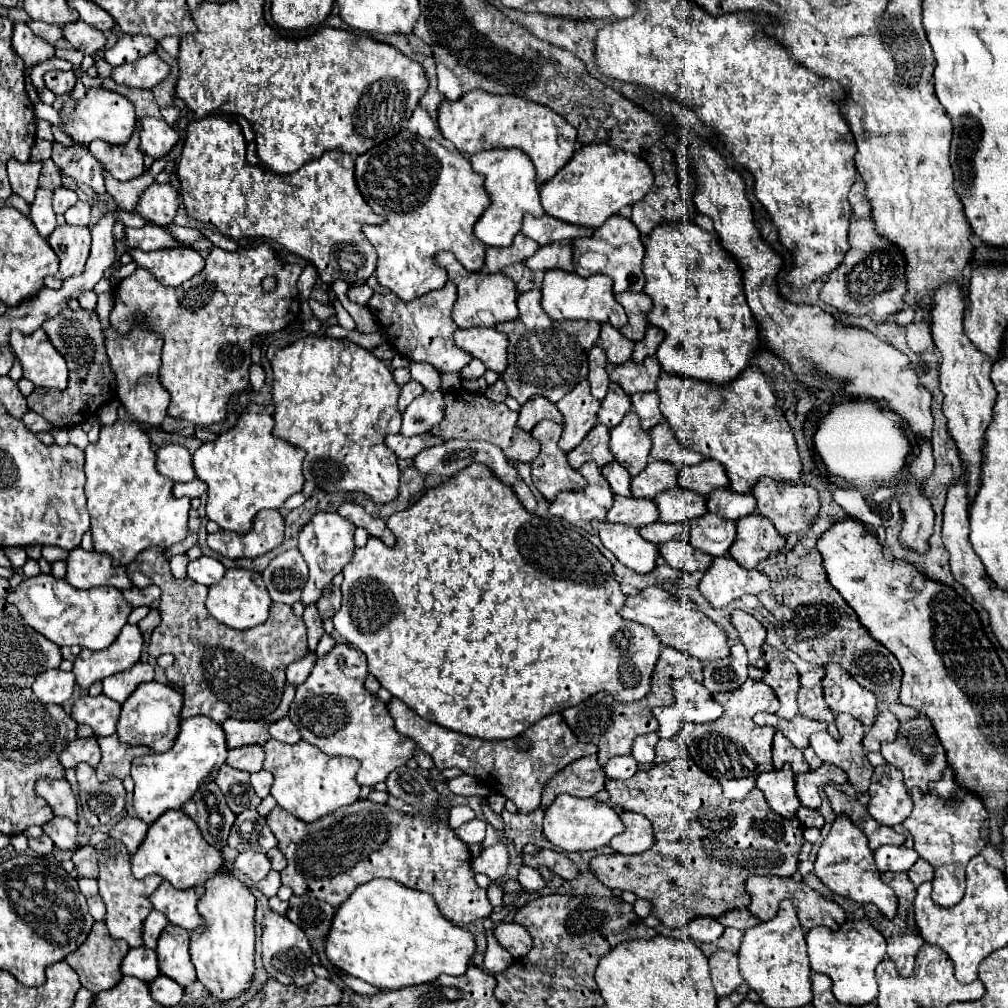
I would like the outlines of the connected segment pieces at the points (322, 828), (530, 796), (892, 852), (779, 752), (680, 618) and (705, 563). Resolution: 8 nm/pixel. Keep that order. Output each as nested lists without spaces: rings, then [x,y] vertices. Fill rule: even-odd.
[[[366,799],[342,807],[340,811],[334,811],[332,815],[318,819],[316,823],[300,823],[300,819],[292,819],[292,815],[288,815],[288,811],[284,811],[282,807],[274,807],[266,815],[266,823],[278,839],[278,849],[288,861],[286,869],[280,871],[282,883],[292,887],[294,895],[316,897],[330,903],[332,907],[340,907],[358,885],[368,883],[376,877],[386,877],[402,883],[404,887],[430,893],[436,899],[442,915],[456,925],[466,925],[474,919],[490,917],[492,913],[486,889],[480,889],[474,881],[468,845],[460,841],[456,833],[442,821],[438,823],[436,819],[428,819],[426,815],[406,815],[388,805],[378,805]]]
[[[392,699],[388,707],[390,707],[390,713],[394,715],[394,723],[400,735],[414,739],[418,747],[434,759],[436,769],[440,771],[448,767],[462,769],[466,775],[480,779],[492,791],[504,793],[506,799],[512,799],[520,813],[530,813],[540,807],[542,787],[560,769],[564,769],[576,759],[598,753],[594,745],[578,741],[578,737],[570,731],[570,727],[566,725],[560,713],[546,715],[544,719],[534,723],[528,731],[524,731],[518,737],[512,737],[506,741],[480,741],[476,737],[466,737],[462,733],[450,731],[446,727],[440,727],[436,723],[422,719],[406,703],[398,699]]]
[[[880,847],[874,855],[876,855],[876,867],[882,873],[884,871],[908,871],[918,859],[918,853],[906,847]]]
[[[776,731],[776,735],[774,735],[772,757],[774,757],[774,767],[776,769],[780,769],[784,763],[790,763],[794,773],[806,773],[810,769],[802,751],[796,749],[780,731]]]
[[[646,587],[636,595],[630,595],[620,609],[620,615],[628,621],[636,621],[654,629],[662,645],[690,653],[702,663],[722,659],[730,651],[728,637],[724,635],[724,631],[720,631],[720,627],[716,627],[716,623],[712,623],[712,619],[708,619],[688,597],[672,597],[660,587]]]
[[[668,541],[660,545],[660,555],[668,561],[668,565],[684,573],[704,573],[714,561],[712,555],[694,549],[688,541]]]

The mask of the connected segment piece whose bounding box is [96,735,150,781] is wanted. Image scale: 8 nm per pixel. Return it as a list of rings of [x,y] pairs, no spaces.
[[[116,735],[110,737],[98,737],[98,745],[102,749],[102,761],[96,767],[98,779],[108,781],[110,777],[124,779],[130,775],[130,765],[134,757],[148,755],[148,747],[128,747],[116,739]]]

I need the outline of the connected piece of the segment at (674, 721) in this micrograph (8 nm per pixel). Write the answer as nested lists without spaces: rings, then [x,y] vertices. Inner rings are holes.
[[[684,675],[674,681],[676,685],[676,703],[670,707],[656,707],[654,715],[660,723],[658,735],[662,739],[672,739],[682,723],[708,723],[722,717],[724,709],[714,701],[710,691],[696,683],[690,675]]]

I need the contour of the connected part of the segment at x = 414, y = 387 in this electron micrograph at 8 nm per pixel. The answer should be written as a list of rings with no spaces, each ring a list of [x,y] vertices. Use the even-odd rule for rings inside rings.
[[[410,381],[410,383],[406,383],[406,385],[402,387],[402,391],[400,391],[400,399],[398,399],[398,407],[400,407],[400,411],[404,411],[406,405],[408,405],[414,397],[418,397],[420,393],[424,393],[424,387],[422,387],[418,381]]]

